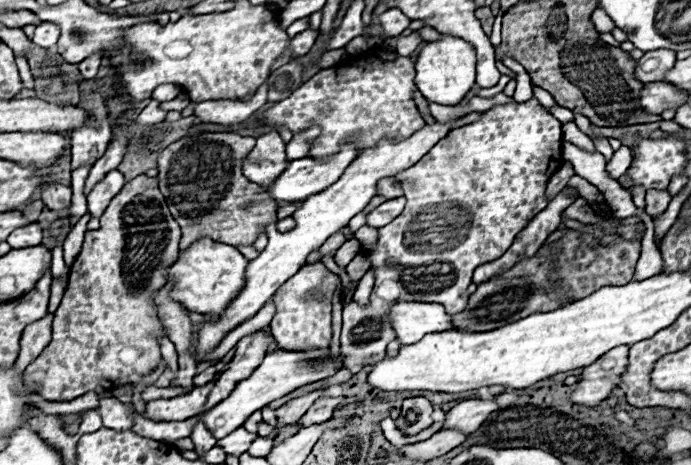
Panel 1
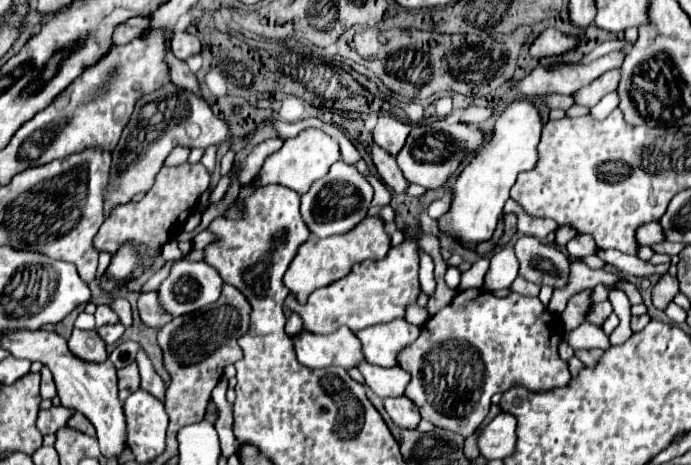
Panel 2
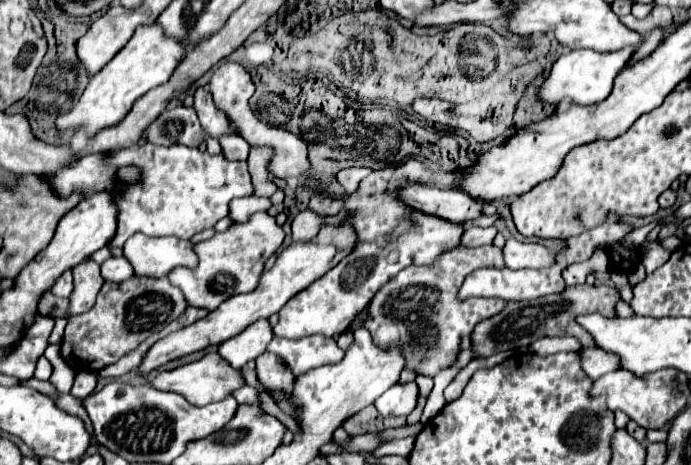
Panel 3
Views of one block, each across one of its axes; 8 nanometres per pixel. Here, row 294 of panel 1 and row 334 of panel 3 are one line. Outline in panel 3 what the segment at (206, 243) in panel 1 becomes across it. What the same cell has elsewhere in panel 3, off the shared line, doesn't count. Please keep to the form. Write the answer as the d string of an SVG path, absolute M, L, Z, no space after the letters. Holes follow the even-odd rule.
M324 224L320 228L320 232L314 236L314 240L310 242L292 242L288 248L284 248L278 254L276 264L264 272L260 276L260 282L256 286L256 290L248 292L248 294L238 294L228 298L224 304L220 304L216 310L212 310L206 318L190 324L188 328L182 328L162 340L158 340L148 354L144 356L140 370L142 374L164 366L166 362L184 356L184 354L192 354L198 350L204 350L212 344L222 344L224 340L228 340L230 336L240 334L240 330L244 330L248 324L260 320L260 318L270 318L272 314L280 312L280 308L298 292L302 292L304 288L308 288L314 280L322 278L330 268L334 268L344 256L350 254L350 250L356 246L356 232L350 224Z

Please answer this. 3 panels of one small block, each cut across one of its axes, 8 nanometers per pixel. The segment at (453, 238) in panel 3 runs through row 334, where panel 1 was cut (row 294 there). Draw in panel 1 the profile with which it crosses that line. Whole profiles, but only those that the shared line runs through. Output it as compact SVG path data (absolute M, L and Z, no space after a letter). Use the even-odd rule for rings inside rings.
M322 262L316 264L306 264L298 270L296 276L286 280L280 290L276 292L274 304L276 304L276 316L270 322L270 330L274 340L278 342L280 348L294 348L294 350L328 350L330 338L332 338L332 298L336 296L336 290L340 288L338 276L330 272ZM320 288L324 300L316 300L310 292Z

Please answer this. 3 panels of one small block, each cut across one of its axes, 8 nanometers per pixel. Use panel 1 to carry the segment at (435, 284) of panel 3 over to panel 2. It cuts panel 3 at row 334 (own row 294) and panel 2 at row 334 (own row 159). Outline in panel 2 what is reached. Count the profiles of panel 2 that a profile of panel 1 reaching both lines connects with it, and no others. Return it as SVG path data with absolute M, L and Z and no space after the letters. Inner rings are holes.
M462 290L456 298L434 314L424 326L416 344L410 344L400 352L400 368L412 374L406 396L416 402L424 420L438 428L472 436L482 424L490 410L490 400L498 392L506 392L514 386L524 386L532 392L548 392L554 388L564 388L570 382L568 364L558 356L558 344L562 342L560 316L554 316L540 298L530 298L512 292L510 296L498 298L492 292Z

